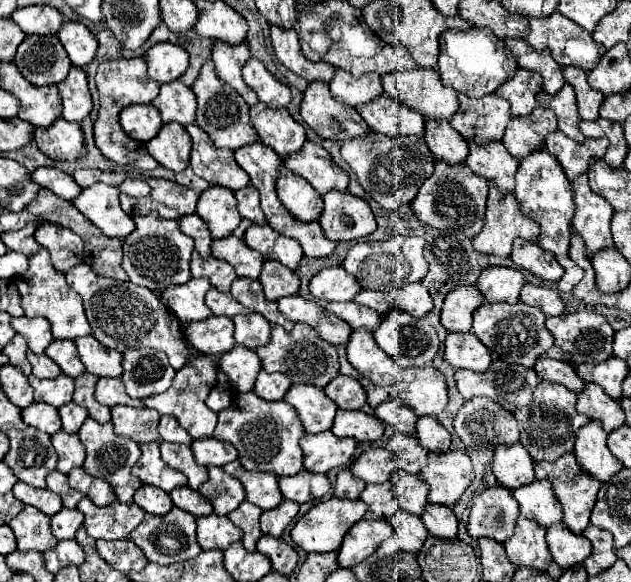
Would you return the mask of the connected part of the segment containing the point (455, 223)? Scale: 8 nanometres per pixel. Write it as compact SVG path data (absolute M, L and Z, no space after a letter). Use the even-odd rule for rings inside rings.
M436 161L432 177L428 177L414 197L412 211L414 215L430 227L436 229L460 229L466 237L476 237L484 227L484 211L486 211L486 197L488 197L488 183L484 177L472 173L468 165L448 165Z

